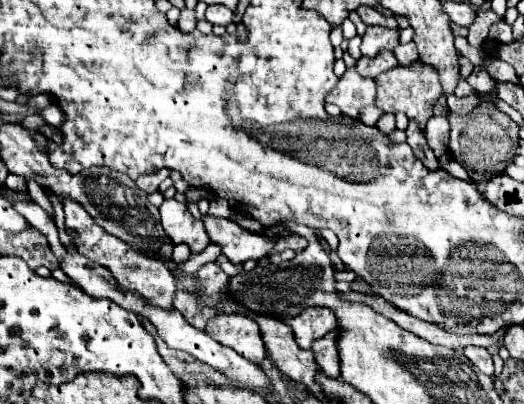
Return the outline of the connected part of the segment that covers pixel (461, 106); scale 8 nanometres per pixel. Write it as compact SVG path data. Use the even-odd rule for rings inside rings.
M454 94L447 95L447 107L449 111L459 113L460 115L467 115L477 105L479 105L479 97L475 95L457 97Z

